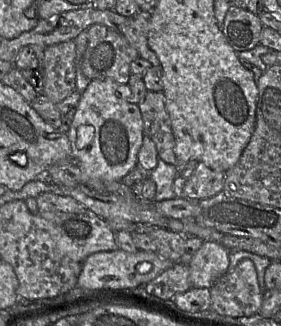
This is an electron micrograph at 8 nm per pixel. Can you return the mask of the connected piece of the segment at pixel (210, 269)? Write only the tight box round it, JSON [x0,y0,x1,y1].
[188,241,229,288]

